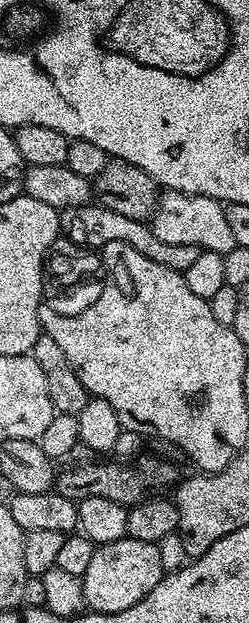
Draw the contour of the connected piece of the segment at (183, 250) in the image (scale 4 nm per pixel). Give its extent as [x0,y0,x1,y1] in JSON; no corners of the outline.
[60,202,200,270]

